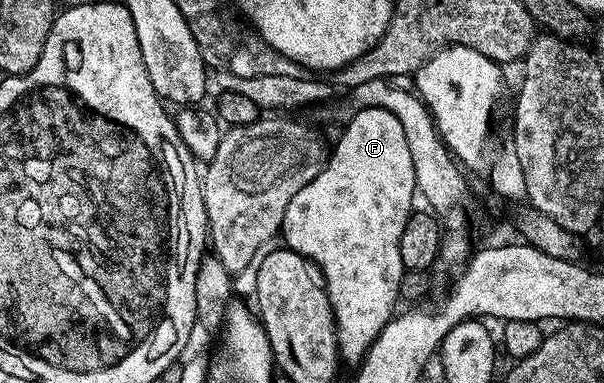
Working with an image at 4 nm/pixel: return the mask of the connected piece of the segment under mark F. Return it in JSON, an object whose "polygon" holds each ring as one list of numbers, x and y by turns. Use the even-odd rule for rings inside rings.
{"polygon":[[368,108,352,114,346,128,342,131,342,136,338,139,338,144,333,144,332,150,329,152,326,166,322,172,312,181,308,181,308,185,304,185,304,189,300,189,300,193,296,193,296,197,292,197,292,201,288,201,288,209,284,213,284,221,282,222,281,238,286,238,285,246,291,251,306,256,315,267,322,272,322,278,326,285,326,292,330,298,330,304,334,310,334,320,338,326,338,354,343,364,351,363,357,365,361,363,366,355,366,350,372,345,372,341,376,341,376,337,384,329,384,325,395,314,394,302,399,302,400,281,402,280,403,266,402,258,398,250,400,249,400,233,404,233,404,225,408,221,410,212,415,210,416,203,416,186,414,179,414,169,412,161,412,149,405,137,404,127,386,108]]}

